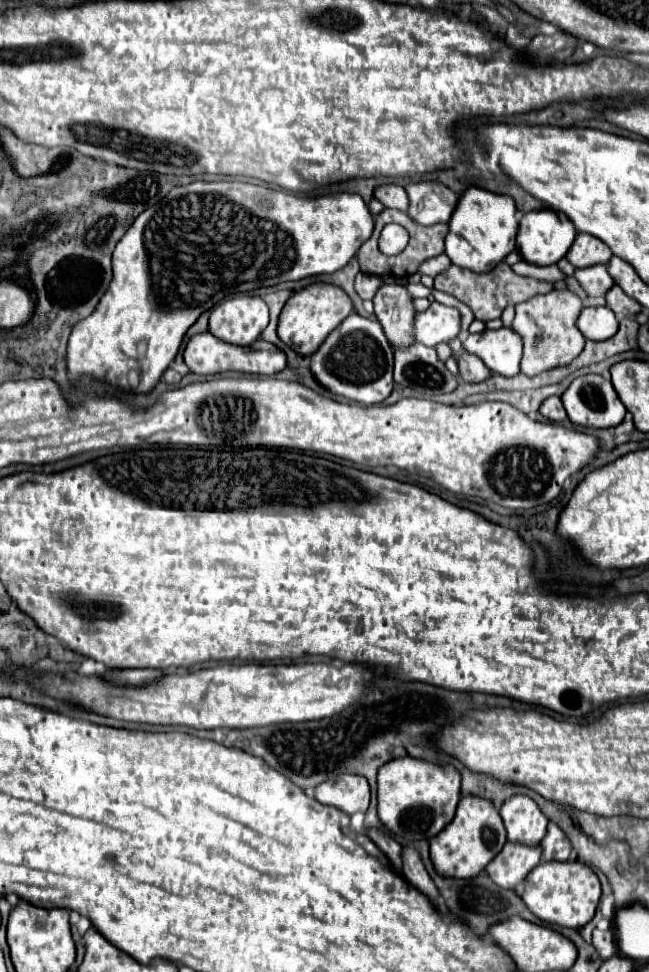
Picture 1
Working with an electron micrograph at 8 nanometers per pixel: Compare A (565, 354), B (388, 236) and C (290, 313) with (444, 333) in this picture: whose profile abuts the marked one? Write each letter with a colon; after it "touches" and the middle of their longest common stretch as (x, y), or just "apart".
A: apart
B: apart
C: apart

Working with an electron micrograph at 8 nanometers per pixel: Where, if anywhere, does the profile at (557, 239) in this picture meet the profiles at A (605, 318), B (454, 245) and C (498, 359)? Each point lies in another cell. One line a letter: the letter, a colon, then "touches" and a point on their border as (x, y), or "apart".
A: apart
B: touches (516, 231)
C: apart

